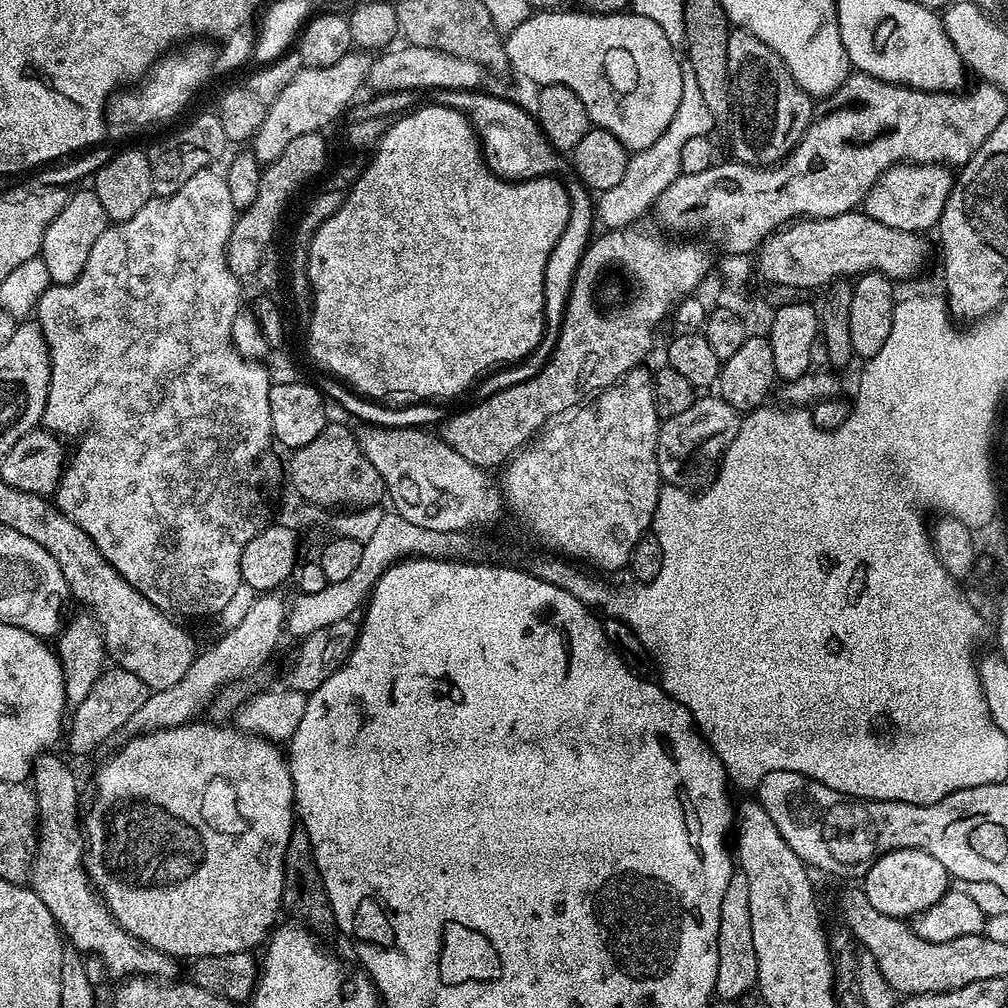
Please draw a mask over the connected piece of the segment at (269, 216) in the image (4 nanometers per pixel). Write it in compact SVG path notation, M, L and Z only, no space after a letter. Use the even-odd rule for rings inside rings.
M311 132L294 138L294 142L290 142L286 150L282 150L280 157L261 171L258 198L254 198L254 202L250 202L250 206L237 215L228 239L228 268L236 276L255 277L265 251L273 247L274 240L272 239L276 236L276 227L284 216L284 207L287 206L288 199L307 180L314 179L316 175L319 177L325 171L324 163L328 160L328 144L322 137L320 132Z

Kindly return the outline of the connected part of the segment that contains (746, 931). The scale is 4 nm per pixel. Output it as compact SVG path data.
M739 870L733 871L730 882L726 882L726 894L722 894L722 910L718 914L718 938L715 948L718 950L715 995L721 1001L740 1002L748 991L756 988L758 958L754 954L754 930L750 930L750 882L746 882L746 874Z

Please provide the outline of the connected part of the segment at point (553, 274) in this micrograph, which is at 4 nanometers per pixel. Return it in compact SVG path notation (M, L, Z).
M575 178L569 180L570 182L567 181L566 187L568 190L568 201L570 202L570 214L566 222L566 230L562 230L562 234L546 262L546 274L544 275L544 338L539 341L535 352L528 353L526 362L516 362L511 366L504 366L499 370L489 371L475 385L474 393L476 392L475 399L477 401L490 398L495 392L506 390L510 386L518 386L522 382L534 378L534 374L538 374L544 369L544 363L552 355L552 345L555 344L560 336L560 323L564 320L564 307L568 304L572 280L576 276L580 260L594 236L594 231L592 232L592 220L594 224L593 197L590 195L589 189L585 188L579 180Z

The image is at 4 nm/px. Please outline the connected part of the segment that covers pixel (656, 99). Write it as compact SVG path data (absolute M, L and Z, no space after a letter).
M540 10L530 15L528 20L522 22L520 26L512 33L506 36L504 40L504 49L506 50L506 58L508 59L509 69L520 76L525 76L528 80L533 80L536 86L545 84L561 84L570 90L574 90L574 94L578 94L578 98L582 98L582 106L586 106L586 114L592 120L593 125L597 128L605 128L610 134L614 134L614 138L618 138L618 142L622 142L622 146L627 148L629 153L641 152L646 150L646 146L654 146L654 142L658 142L658 138L662 138L666 126L670 126L670 121L674 119L674 113L678 111L678 102L682 102L682 60L676 57L677 49L667 40L666 34L658 22L651 21L650 18L638 16L631 11L614 12L611 14L593 14L587 10L579 10L580 12L564 12L565 10Z

